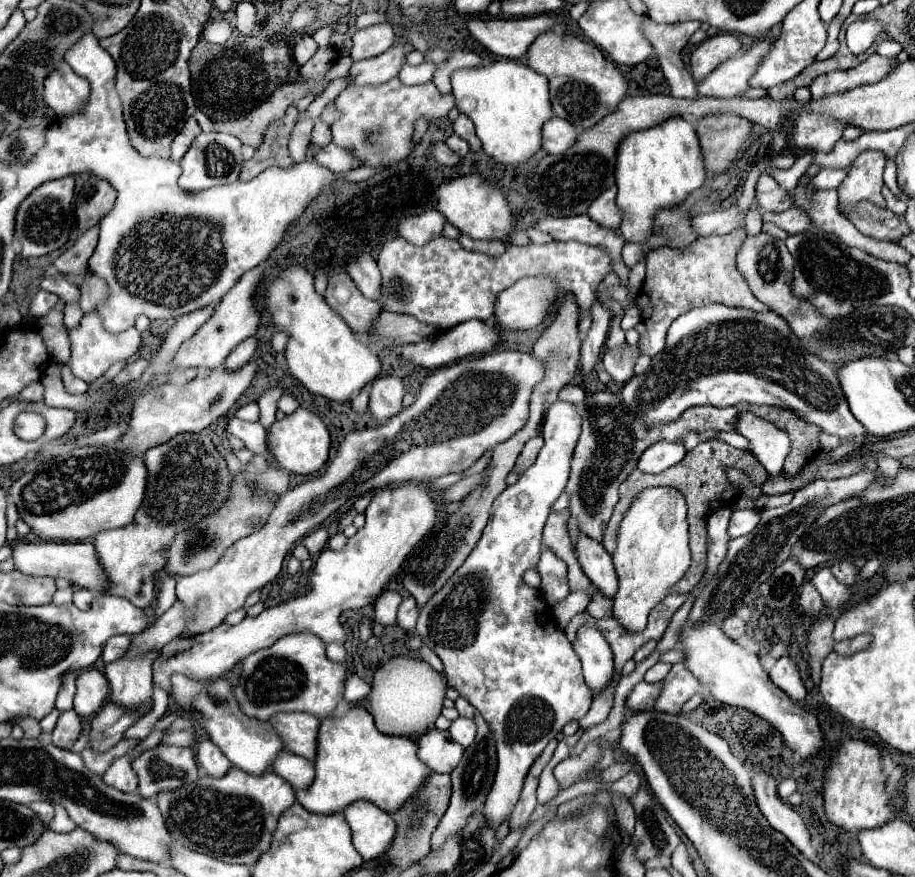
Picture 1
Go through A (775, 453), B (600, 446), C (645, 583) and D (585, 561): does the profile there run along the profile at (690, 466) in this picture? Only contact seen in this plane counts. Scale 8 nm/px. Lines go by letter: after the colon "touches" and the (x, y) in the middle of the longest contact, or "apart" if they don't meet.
A: touches (758, 461)
B: touches (615, 503)
C: touches (686, 521)
D: touches (605, 549)

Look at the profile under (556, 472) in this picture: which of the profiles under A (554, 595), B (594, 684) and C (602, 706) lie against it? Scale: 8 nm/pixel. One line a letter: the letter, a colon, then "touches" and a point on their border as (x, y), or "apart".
A: touches (542, 598)
B: touches (581, 670)
C: touches (587, 711)

